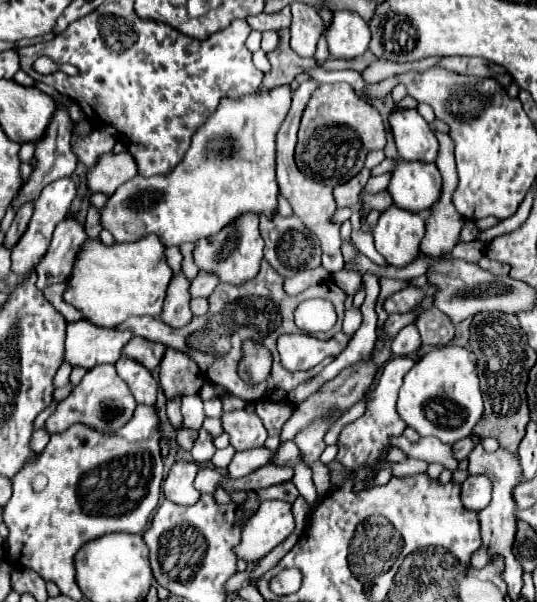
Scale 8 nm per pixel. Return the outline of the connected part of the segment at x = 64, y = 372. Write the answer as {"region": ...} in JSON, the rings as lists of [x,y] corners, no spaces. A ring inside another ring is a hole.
{"region":[[[63,362],[54,378],[54,384],[56,388],[64,386],[69,382],[71,371],[71,365],[68,362]]]}

